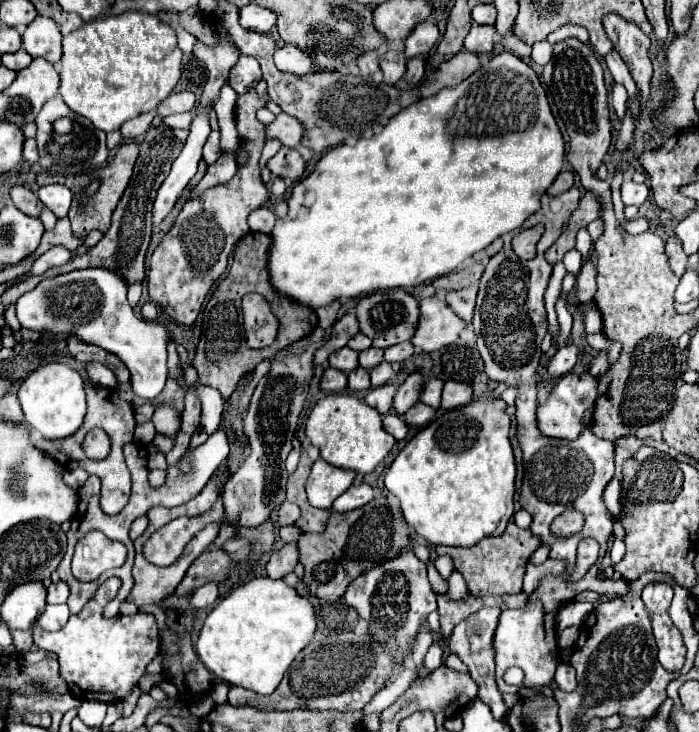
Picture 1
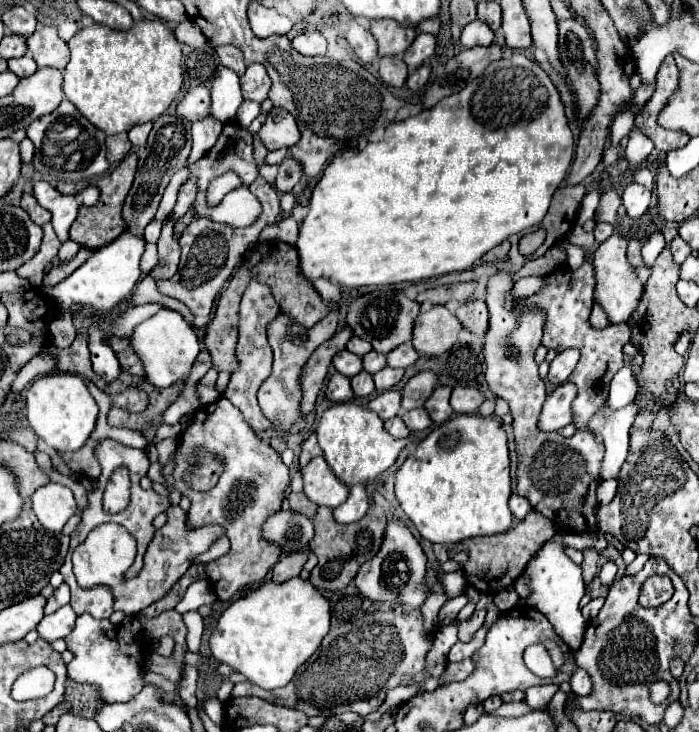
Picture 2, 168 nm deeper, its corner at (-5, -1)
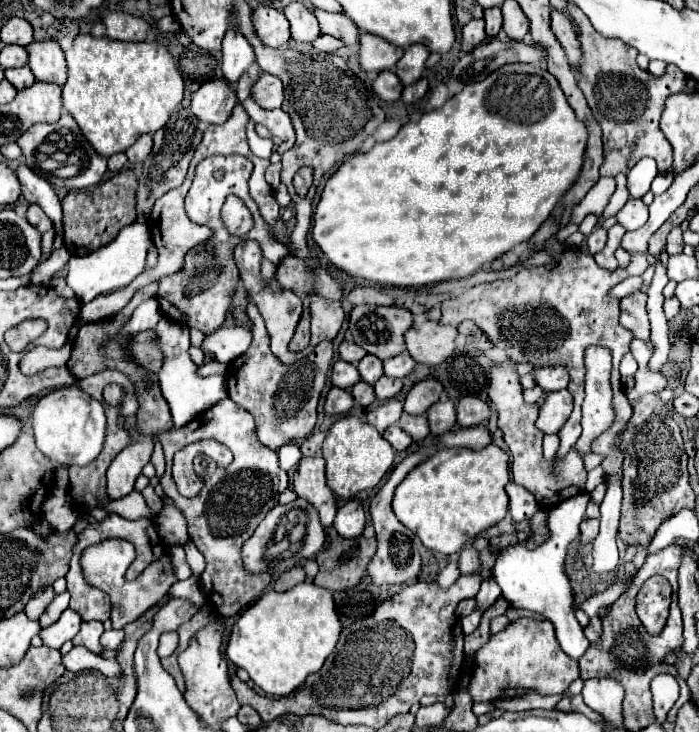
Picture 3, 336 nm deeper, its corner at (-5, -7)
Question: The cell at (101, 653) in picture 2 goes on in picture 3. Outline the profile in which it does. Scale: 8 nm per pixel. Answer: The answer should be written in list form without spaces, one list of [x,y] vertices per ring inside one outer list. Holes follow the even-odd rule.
[[[92,620],[92,622],[82,622],[82,628],[80,628],[80,632],[74,636],[72,644],[74,644],[74,646],[84,646],[84,648],[88,648],[88,650],[94,652],[94,654],[102,654],[102,652],[104,652],[104,648],[100,646],[100,636],[102,636],[102,632],[104,632],[102,622],[96,622],[96,620]]]

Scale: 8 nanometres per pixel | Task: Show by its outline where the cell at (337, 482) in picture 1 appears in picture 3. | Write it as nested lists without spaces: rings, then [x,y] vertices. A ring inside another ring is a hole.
[[[302,458],[294,476],[294,490],[300,498],[306,498],[318,512],[324,528],[332,526],[336,516],[336,496],[326,484],[324,458]]]

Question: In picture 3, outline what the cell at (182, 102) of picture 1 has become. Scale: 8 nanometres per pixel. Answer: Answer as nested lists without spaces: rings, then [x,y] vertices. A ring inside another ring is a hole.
[[[212,80],[202,84],[190,102],[192,114],[206,124],[224,124],[236,104],[234,90],[224,80]]]

